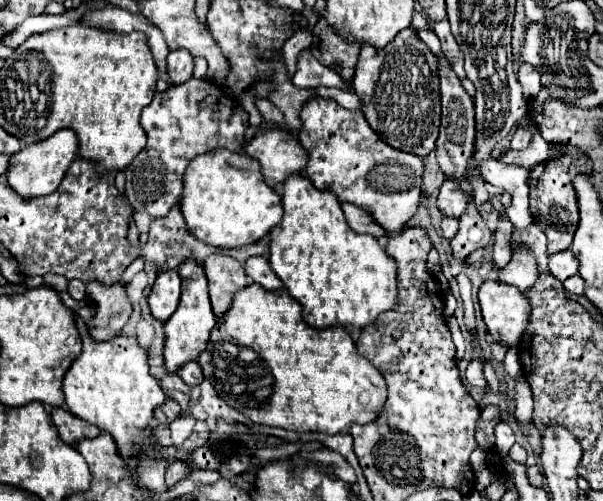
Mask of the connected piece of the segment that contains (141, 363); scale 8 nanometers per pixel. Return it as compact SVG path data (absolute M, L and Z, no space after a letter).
M77 313L76 326L82 337L83 349L82 355L72 363L72 367L68 369L68 373L64 377L66 407L72 415L88 421L90 425L96 425L100 431L110 433L118 445L118 455L126 461L128 469L136 471L134 463L140 461L140 453L144 451L144 439L146 439L144 435L146 435L148 423L154 417L154 409L166 401L166 395L164 395L158 379L150 375L146 353L138 345L136 337L118 335L116 339L110 339L110 341L95 341L90 337L86 323Z

